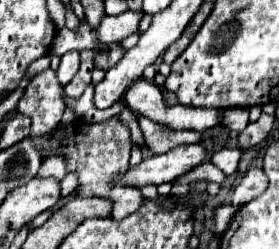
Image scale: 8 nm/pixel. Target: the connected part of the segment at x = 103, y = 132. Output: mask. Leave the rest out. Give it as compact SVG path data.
M110 118L106 122L94 122L94 124L84 124L84 122L74 122L68 126L66 136L64 136L64 156L68 162L68 170L78 170L78 194L80 196L104 196L114 202L114 220L122 220L128 214L136 212L144 196L140 188L131 186L110 186L110 178L118 172L124 172L128 166L130 158L130 132L128 126L122 124L118 118Z

